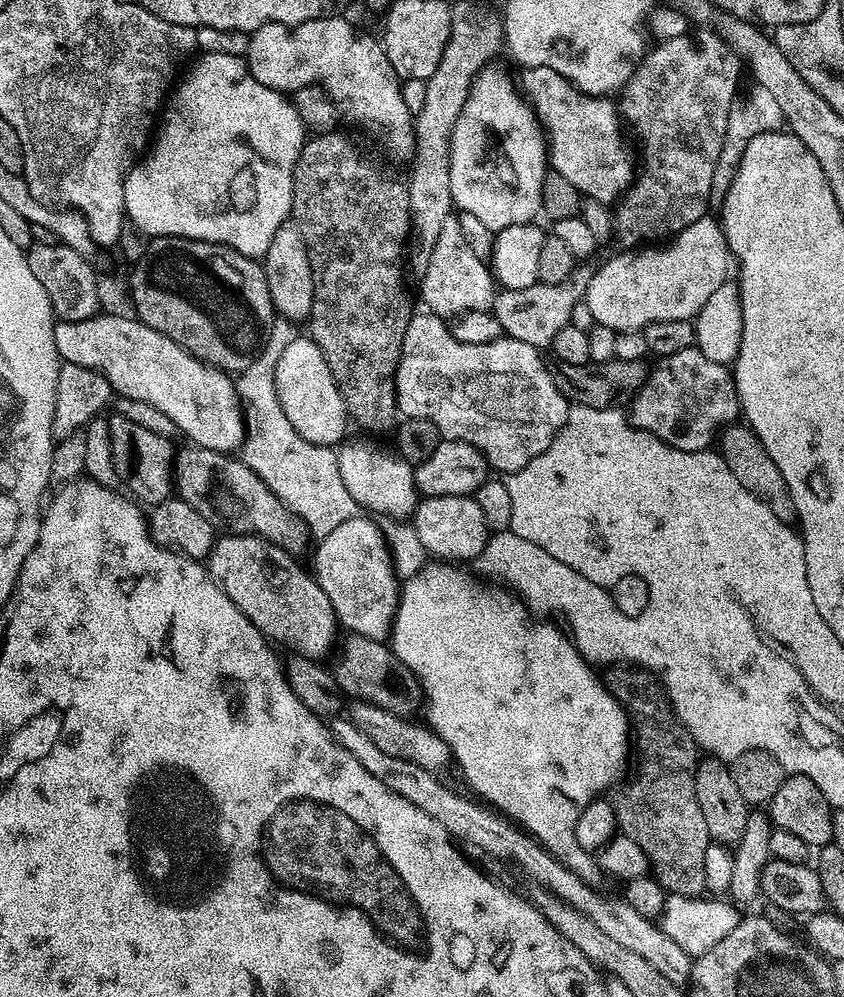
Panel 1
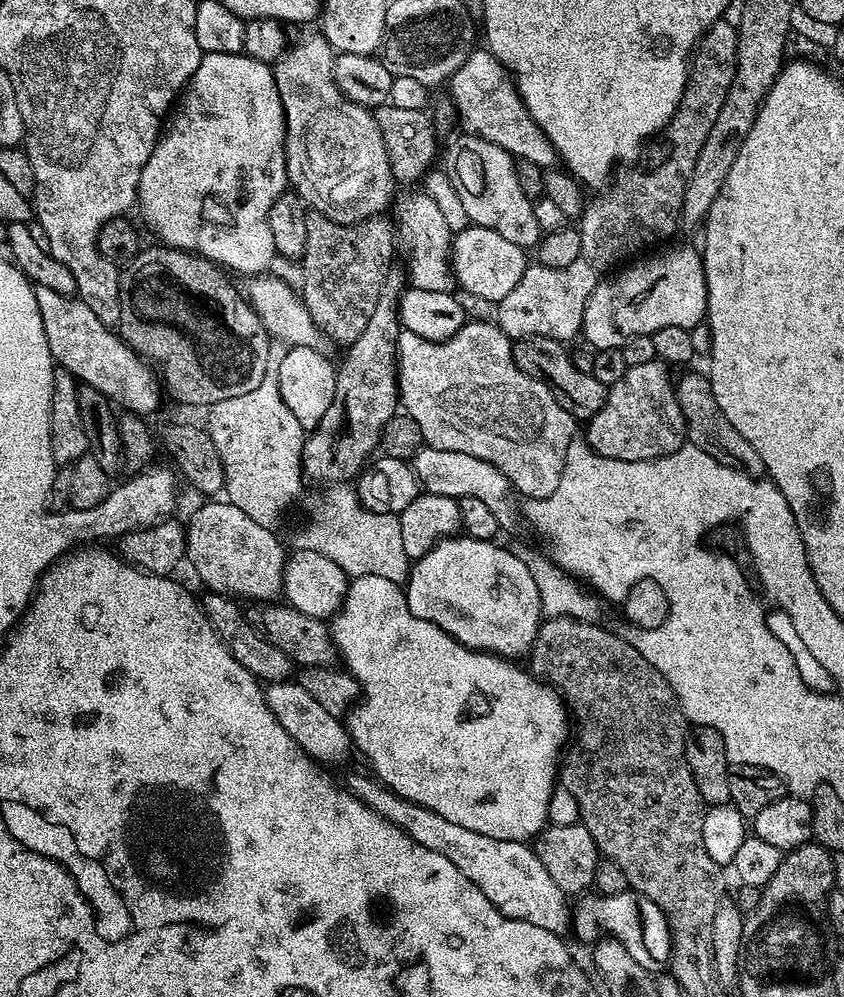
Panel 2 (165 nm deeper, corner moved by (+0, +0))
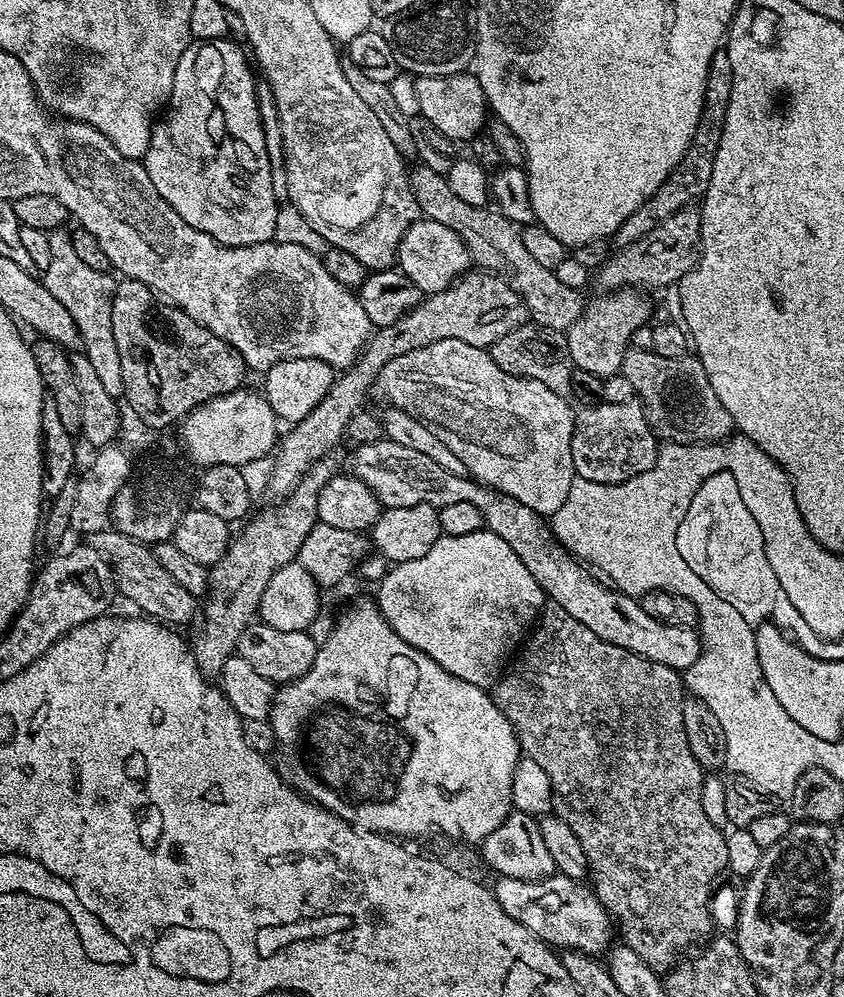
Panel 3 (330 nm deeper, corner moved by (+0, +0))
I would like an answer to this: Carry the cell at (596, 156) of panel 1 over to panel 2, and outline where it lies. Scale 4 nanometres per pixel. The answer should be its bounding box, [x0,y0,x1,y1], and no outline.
[446,50,553,170]

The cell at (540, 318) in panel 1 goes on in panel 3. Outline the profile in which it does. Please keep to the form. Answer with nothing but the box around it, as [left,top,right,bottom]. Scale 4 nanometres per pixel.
[618,50,731,245]

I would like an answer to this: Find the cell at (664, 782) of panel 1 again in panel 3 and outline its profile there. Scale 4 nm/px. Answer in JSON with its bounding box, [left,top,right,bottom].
[494,602,728,974]

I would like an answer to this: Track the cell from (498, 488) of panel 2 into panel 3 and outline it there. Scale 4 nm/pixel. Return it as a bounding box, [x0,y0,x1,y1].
[351,438,702,670]

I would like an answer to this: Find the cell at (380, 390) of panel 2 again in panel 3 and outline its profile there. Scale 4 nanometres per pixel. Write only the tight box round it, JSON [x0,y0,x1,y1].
[190,458,334,674]

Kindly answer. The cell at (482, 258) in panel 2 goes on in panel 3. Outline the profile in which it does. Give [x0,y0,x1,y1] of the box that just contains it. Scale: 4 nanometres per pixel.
[395,218,470,294]

